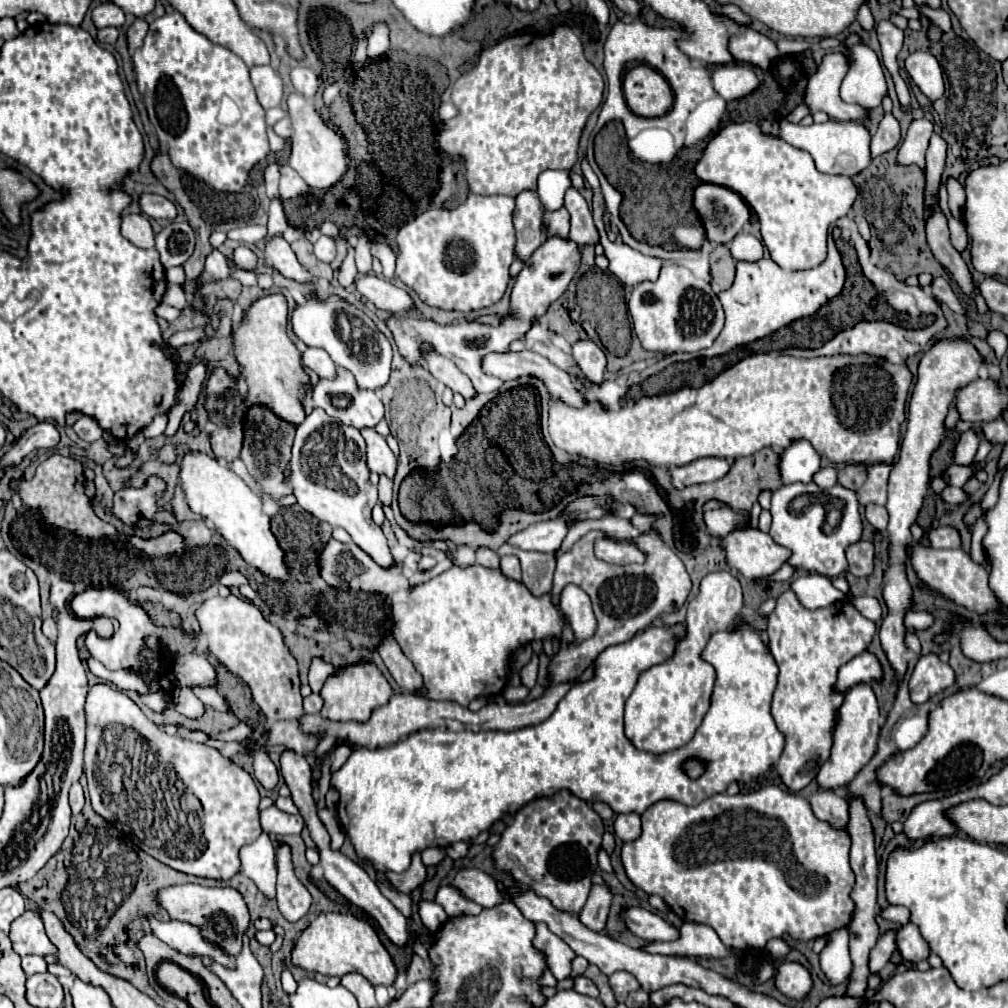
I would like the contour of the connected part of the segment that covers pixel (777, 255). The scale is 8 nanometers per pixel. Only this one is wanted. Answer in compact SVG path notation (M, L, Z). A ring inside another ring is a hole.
M740 122L720 128L706 144L702 158L696 164L696 176L702 182L718 184L740 194L746 204L756 212L760 220L762 242L768 248L772 260L784 270L806 270L826 260L826 236L828 228L842 216L846 216L856 200L856 186L848 176L822 174L816 170L808 152L802 152L782 138L764 136L756 122Z

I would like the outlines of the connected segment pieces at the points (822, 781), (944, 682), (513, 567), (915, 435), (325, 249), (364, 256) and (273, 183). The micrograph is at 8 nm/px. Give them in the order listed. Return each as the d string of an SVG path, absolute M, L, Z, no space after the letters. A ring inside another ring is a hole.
M870 684L852 686L840 708L840 718L838 718L838 726L834 730L834 748L832 748L830 760L826 764L822 764L822 768L816 776L816 780L822 788L836 790L836 788L844 788L846 784L852 782L852 778L862 770L862 766L866 766L870 762L870 758L876 752L880 724L882 724L880 710L878 710L878 702L876 702L872 686Z
M936 654L920 656L912 678L910 678L910 700L914 704L922 704L930 700L940 690L954 684L954 672L948 664L942 664Z
M502 556L500 570L504 572L504 576L508 576L512 580L522 580L520 578L520 562L516 556Z
M944 338L938 340L936 344L930 346L930 350L922 356L920 360L920 368L918 368L918 382L914 386L912 398L910 398L910 406L908 406L908 428L906 428L906 436L900 448L900 458L898 464L892 468L890 472L890 480L888 480L888 542L890 542L890 568L886 570L886 584L884 584L884 600L888 604L890 614L884 618L882 628L880 628L880 640L882 640L882 648L886 652L886 658L890 662L890 668L894 670L894 678L896 684L902 682L902 676L908 668L908 662L904 658L904 652L908 650L904 638L906 638L906 626L902 624L902 618L910 606L910 582L906 580L906 572L904 572L904 562L906 562L906 546L912 540L910 534L910 526L914 524L926 490L928 490L928 460L930 454L938 448L938 444L942 442L944 434L944 416L948 412L950 402L954 400L956 392L960 388L964 388L966 384L974 382L978 378L978 368L982 364L982 356L980 352L966 340L962 338Z
M322 234L322 236L318 238L318 242L314 244L314 254L316 254L316 258L322 260L322 262L332 262L332 260L336 258L336 254L338 254L334 238Z
M366 236L358 238L358 244L356 244L356 266L358 266L360 274L370 272L372 256L370 256L370 240Z
M270 162L264 168L264 186L268 198L278 198L278 178L280 178L280 166L276 162Z

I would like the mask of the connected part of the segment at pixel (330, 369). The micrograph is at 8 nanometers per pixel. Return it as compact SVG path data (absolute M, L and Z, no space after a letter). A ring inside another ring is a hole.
M318 348L302 350L302 364L304 364L306 368L314 370L320 378L330 378L330 376L334 376L334 372L336 372L330 354L328 354L326 350L318 350Z

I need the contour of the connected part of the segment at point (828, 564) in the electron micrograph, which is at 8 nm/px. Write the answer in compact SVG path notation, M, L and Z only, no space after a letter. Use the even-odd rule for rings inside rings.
M810 482L810 484L788 484L788 486L782 486L774 492L772 496L772 506L770 506L770 514L772 514L772 526L770 526L770 536L786 546L792 554L788 558L788 564L796 570L802 570L802 572L816 572L816 574L822 574L822 576L828 576L828 578L836 578L840 574L846 572L848 568L848 562L846 562L846 556L844 556L844 548L848 544L854 544L860 540L860 534L862 534L862 520L860 520L860 512L858 512L858 496L854 490L850 488L844 488L840 484L828 488L824 494L836 498L842 506L842 518L840 518L840 526L834 526L830 534L822 532L822 524L826 520L826 506L820 504L820 502L812 502L808 504L800 514L794 514L790 512L790 504L796 496L800 494L820 494L822 490Z

